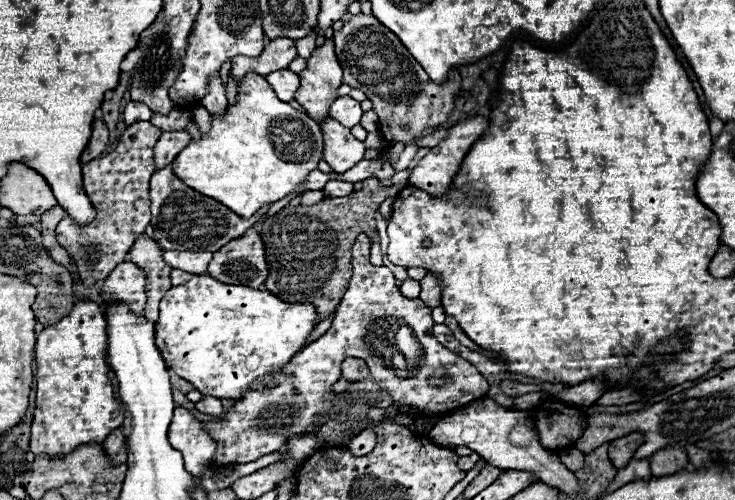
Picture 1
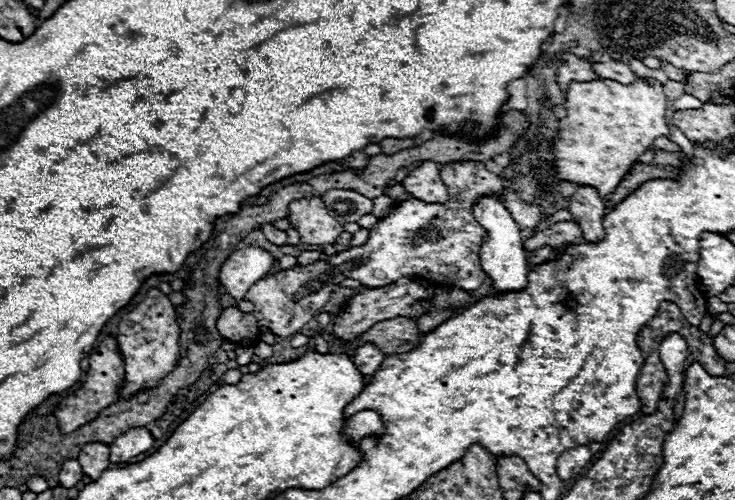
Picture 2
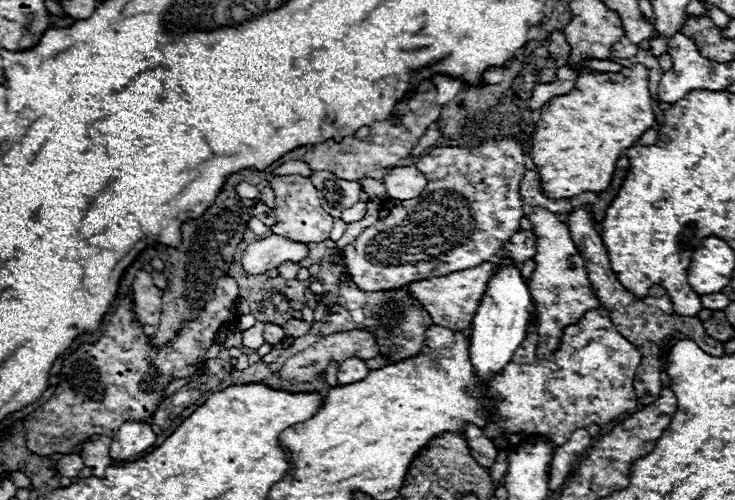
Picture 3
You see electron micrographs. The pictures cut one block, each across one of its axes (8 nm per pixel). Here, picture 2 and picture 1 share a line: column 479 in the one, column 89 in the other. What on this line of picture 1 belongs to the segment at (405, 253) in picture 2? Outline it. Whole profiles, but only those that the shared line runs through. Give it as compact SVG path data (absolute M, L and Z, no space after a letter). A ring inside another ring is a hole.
M136 122L126 128L120 136L120 142L114 152L104 158L96 158L86 162L84 172L84 190L96 208L96 218L86 224L78 226L70 216L62 218L56 226L56 240L68 254L74 258L78 274L84 286L96 286L108 274L124 262L126 254L130 252L134 240L144 234L146 226L150 224L150 176L156 170L154 166L154 144L158 142L160 128L152 126L150 122ZM88 252L96 252L98 260L90 264Z

